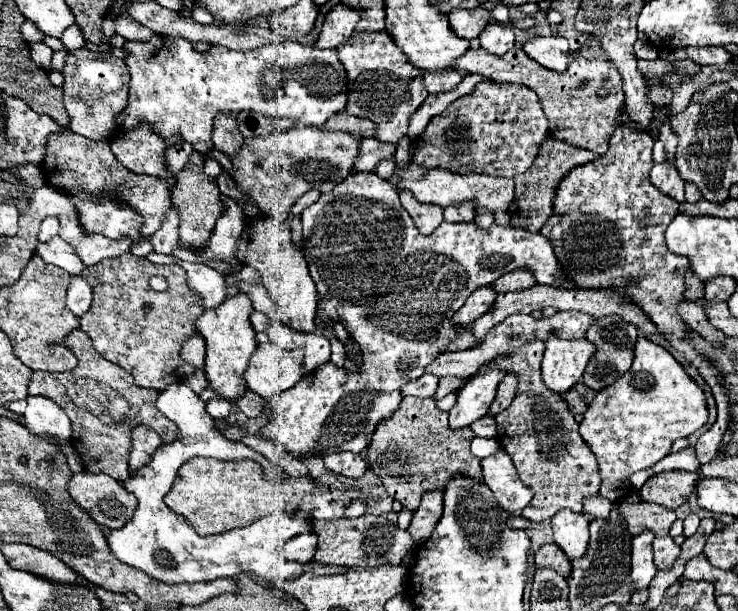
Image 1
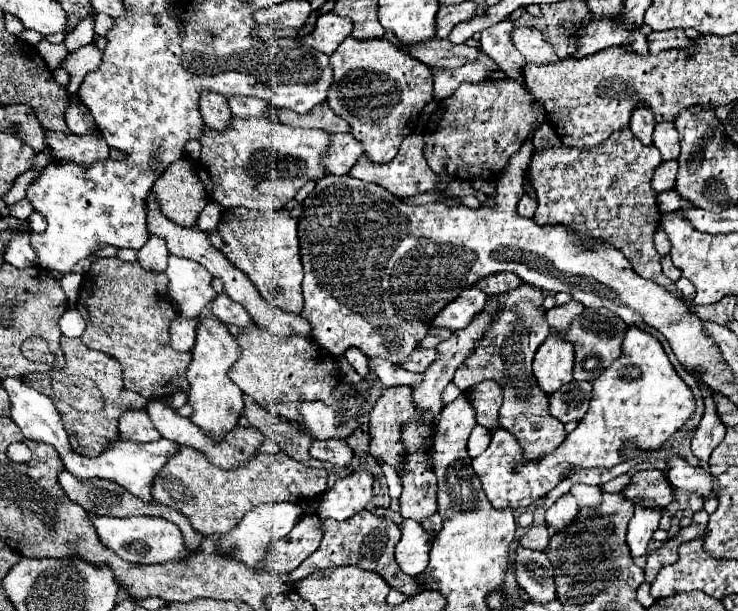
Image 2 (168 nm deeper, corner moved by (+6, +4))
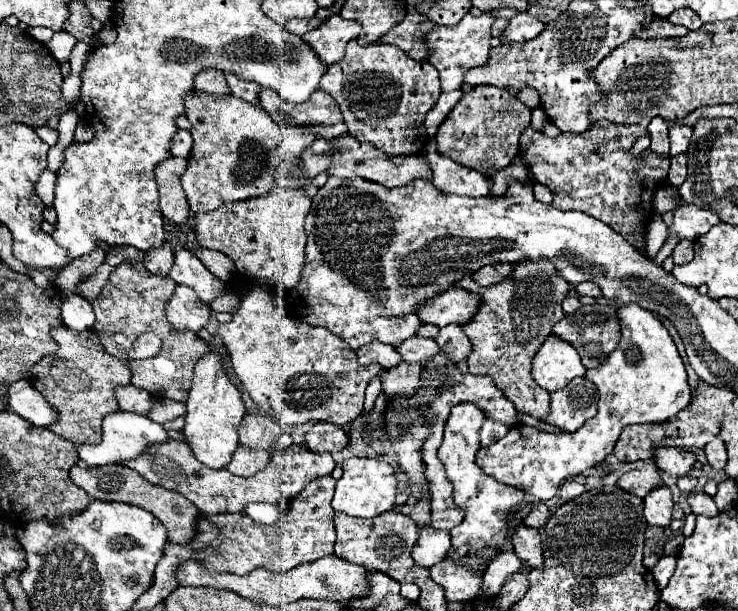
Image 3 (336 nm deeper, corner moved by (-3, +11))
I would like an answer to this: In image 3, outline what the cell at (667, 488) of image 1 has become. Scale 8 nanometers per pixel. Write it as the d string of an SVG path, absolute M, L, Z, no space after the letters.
M648 461L640 469L624 473L620 477L620 481L618 481L620 489L624 489L628 493L634 493L638 497L646 497L650 491L654 491L654 489L658 489L662 485L664 485L664 481L662 481L662 477L658 473L656 463L652 463L652 461Z

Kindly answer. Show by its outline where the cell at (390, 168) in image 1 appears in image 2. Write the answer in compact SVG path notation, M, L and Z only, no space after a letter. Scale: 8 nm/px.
M351 36L345 38L339 48L331 54L329 58L331 70L333 70L333 82L327 92L327 104L329 108L347 120L351 128L351 136L363 144L363 152L373 160L373 162L391 162L393 156L397 154L403 138L407 134L413 134L413 118L421 114L425 104L433 100L433 74L431 68L425 66L423 62L403 54L401 48L391 44L385 38L379 40L353 40Z

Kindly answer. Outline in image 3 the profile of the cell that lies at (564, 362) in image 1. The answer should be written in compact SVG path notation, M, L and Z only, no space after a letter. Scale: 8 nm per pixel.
M550 335L532 361L532 373L540 387L554 393L564 389L574 377L584 375L586 369L580 363L578 351L568 341Z

